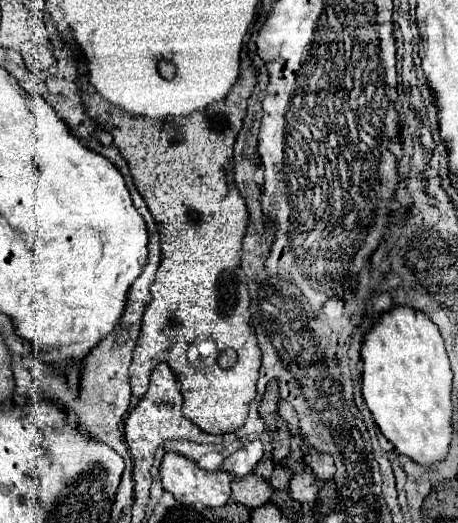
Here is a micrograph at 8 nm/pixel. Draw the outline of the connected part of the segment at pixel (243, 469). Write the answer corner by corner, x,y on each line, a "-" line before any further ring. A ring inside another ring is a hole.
255,439
249,445
241,447
239,451
231,453
223,461
221,469
229,471
229,473
233,473
237,477
243,477
243,475
247,475
247,473
251,473
255,469
255,465
261,461
261,457
263,457
263,445
261,445
259,439

